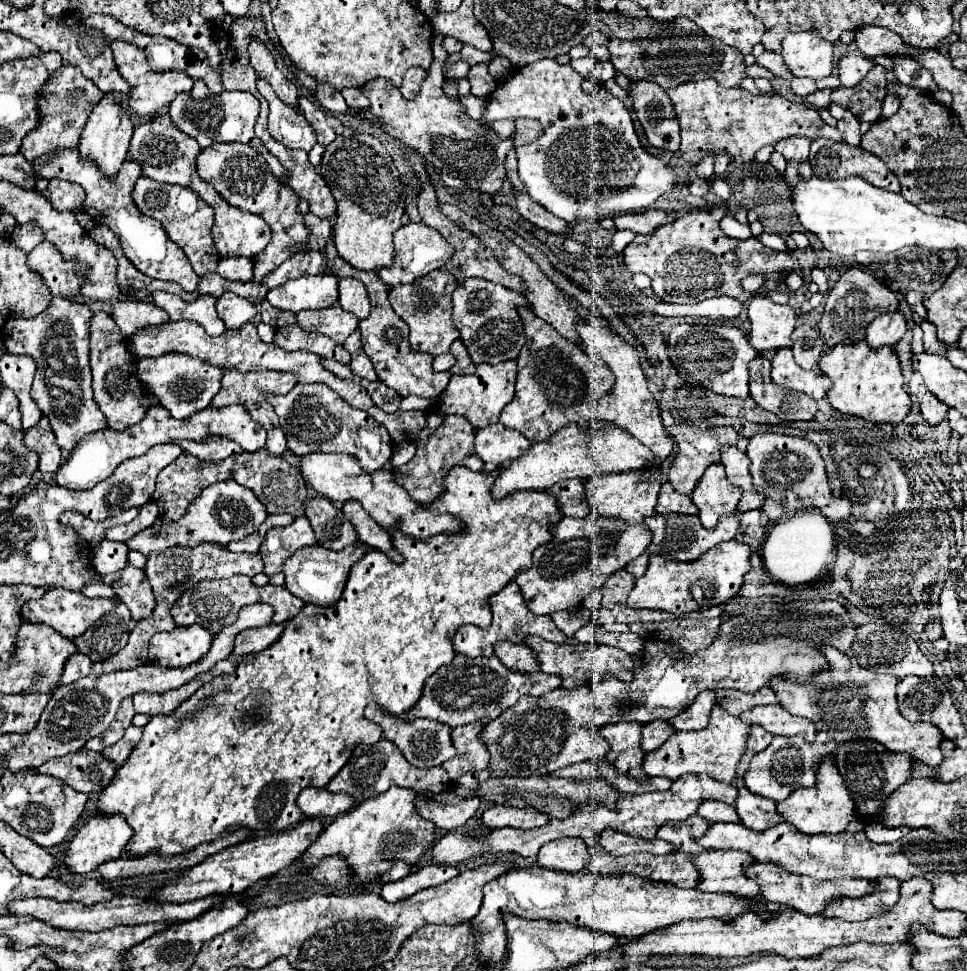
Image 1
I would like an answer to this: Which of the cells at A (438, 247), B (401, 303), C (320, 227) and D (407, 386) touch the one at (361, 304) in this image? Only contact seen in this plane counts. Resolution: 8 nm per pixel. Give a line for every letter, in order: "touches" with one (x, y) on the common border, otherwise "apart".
A: apart
B: apart
C: apart
D: touches (365, 290)

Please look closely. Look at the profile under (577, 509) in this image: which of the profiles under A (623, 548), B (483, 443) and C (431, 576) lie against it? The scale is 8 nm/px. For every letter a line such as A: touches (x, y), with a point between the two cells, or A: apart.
A: touches (577, 517)
B: apart
C: touches (555, 502)

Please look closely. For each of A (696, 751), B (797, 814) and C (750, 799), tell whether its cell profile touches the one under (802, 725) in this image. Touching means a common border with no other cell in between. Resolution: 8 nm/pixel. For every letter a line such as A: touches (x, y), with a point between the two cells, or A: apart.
A: touches (744, 720)
B: apart
C: apart

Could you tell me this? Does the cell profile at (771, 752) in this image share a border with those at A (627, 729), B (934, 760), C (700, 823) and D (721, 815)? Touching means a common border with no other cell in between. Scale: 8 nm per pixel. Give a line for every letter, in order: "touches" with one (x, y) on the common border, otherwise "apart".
A: apart
B: touches (828, 735)
C: apart
D: apart

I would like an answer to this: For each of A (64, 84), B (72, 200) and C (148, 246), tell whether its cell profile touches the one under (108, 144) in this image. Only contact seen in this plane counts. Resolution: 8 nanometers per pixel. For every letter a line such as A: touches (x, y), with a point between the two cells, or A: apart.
A: touches (86, 119)
B: apart
C: touches (98, 166)

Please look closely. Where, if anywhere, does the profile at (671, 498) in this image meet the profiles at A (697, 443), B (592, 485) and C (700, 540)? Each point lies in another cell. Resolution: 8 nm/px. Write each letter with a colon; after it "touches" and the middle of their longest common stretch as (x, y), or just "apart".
A: touches (675, 488)
B: touches (657, 495)
C: touches (676, 512)

